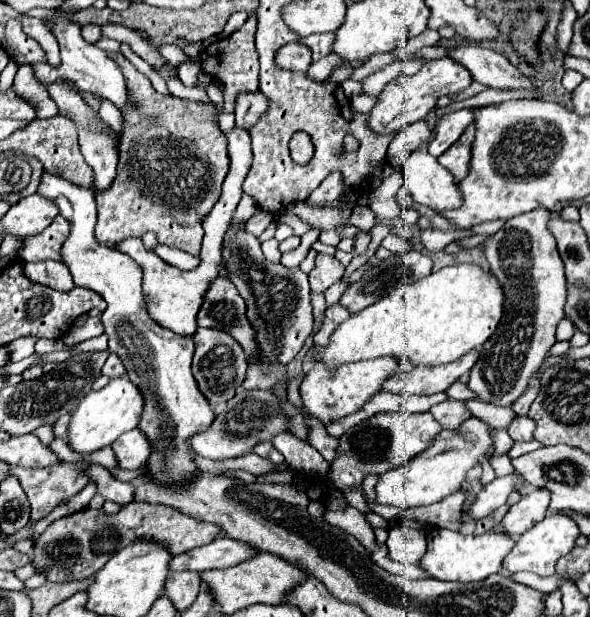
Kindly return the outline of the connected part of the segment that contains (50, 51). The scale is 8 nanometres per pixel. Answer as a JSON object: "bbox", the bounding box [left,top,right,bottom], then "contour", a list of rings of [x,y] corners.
{"bbox":[19,17,59,67],"contour":[[[21,17],[19,19],[21,25],[23,25],[23,31],[33,37],[45,51],[45,57],[47,57],[47,63],[51,67],[59,67],[59,45],[57,45],[57,39],[51,35],[51,31],[43,25],[43,21],[39,19],[31,19],[31,17]]]}

